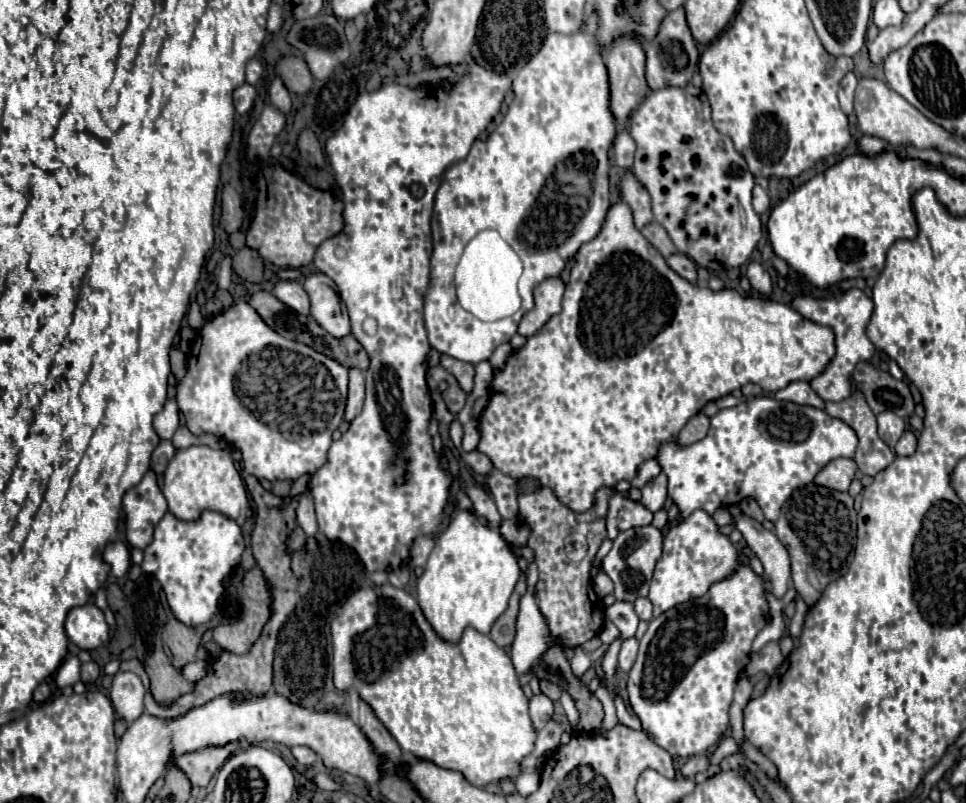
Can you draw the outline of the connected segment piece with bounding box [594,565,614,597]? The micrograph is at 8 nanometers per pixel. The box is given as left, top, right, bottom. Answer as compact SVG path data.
M598 565L598 573L596 573L596 577L594 577L594 587L596 587L596 593L598 593L600 597L604 597L604 595L608 595L608 593L614 591L612 579L608 579L608 575L604 575L604 571L602 571L600 565Z

